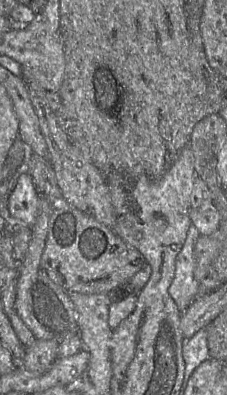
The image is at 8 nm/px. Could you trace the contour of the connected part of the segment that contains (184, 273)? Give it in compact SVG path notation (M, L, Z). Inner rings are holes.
M191 224L184 245L176 259L175 277L169 287L170 296L176 302L179 310L186 311L199 295L199 285L195 278L196 259L194 249L199 230Z

